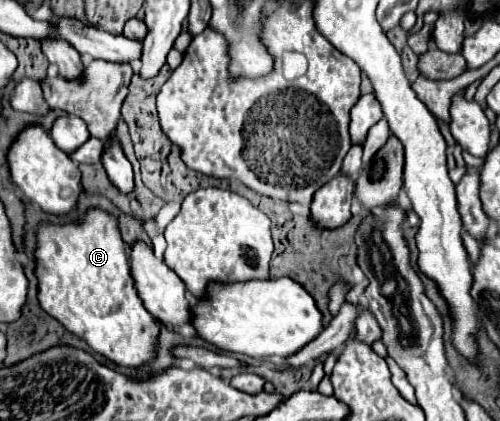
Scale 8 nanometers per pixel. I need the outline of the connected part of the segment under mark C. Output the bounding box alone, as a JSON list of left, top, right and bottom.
[37,210,161,368]

